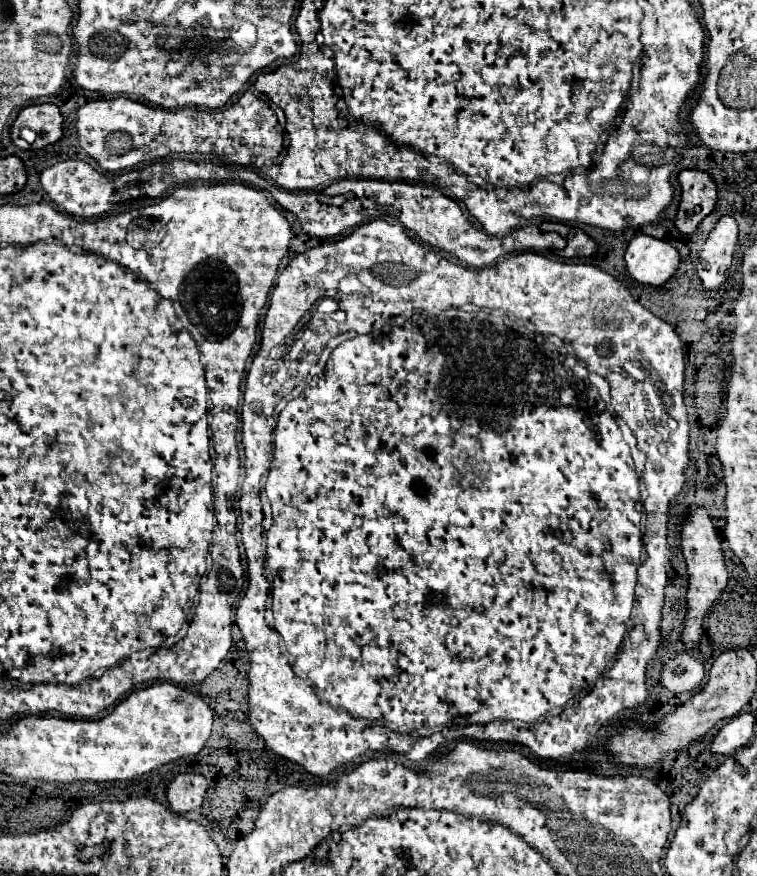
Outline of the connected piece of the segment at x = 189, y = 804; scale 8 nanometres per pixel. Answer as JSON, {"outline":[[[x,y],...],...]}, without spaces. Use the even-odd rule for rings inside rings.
{"outline":[[[178,774],[166,788],[166,798],[172,812],[184,814],[202,806],[208,782],[200,774]]]}

